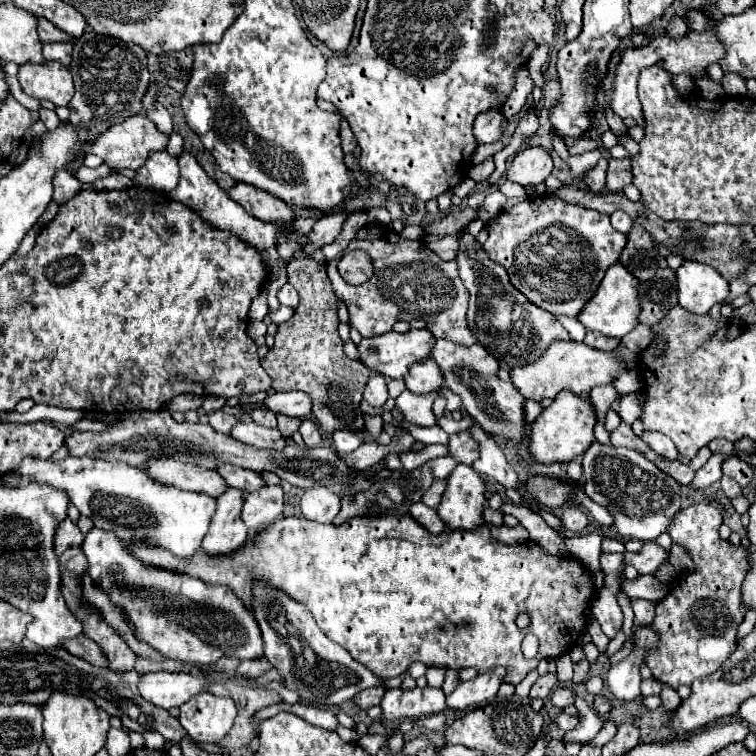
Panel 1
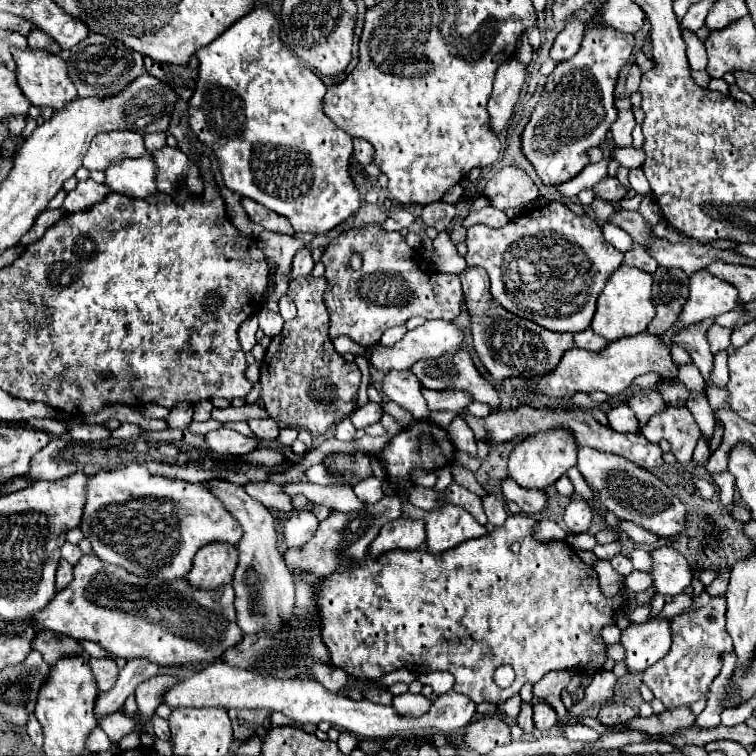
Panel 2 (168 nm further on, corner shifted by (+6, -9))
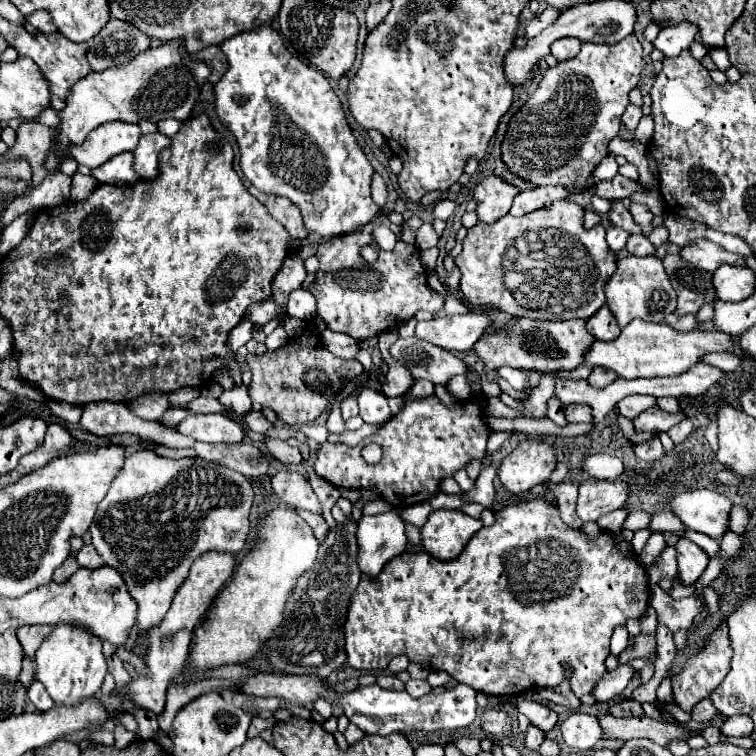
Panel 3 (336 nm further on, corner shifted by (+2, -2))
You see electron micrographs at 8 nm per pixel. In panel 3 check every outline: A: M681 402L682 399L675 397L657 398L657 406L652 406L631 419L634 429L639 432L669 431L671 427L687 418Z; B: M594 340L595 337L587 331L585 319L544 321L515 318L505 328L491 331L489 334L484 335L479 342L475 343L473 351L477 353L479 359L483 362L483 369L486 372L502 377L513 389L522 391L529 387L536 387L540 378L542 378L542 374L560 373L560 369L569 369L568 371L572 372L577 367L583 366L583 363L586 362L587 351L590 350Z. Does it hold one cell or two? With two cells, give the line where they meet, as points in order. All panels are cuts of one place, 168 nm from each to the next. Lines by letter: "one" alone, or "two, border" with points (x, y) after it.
A: two, border (657, 406), (669, 412), (682, 411)
B: two, border (494, 373), (500, 366), (509, 365), (516, 369), (541, 374)

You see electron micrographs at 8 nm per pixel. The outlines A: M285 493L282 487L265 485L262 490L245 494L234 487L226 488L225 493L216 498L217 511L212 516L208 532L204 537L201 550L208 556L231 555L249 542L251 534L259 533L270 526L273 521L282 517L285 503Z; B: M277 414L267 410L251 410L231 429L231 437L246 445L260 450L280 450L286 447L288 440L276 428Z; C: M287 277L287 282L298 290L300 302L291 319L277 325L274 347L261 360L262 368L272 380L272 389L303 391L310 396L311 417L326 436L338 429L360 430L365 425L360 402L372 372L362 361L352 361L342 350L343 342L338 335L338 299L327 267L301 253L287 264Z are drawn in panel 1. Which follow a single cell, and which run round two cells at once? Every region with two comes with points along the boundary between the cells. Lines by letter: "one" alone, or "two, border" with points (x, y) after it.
A: two, border (245, 494), (239, 517), (250, 534)
B: two, border (249, 414), (257, 424), (275, 428)
C: one

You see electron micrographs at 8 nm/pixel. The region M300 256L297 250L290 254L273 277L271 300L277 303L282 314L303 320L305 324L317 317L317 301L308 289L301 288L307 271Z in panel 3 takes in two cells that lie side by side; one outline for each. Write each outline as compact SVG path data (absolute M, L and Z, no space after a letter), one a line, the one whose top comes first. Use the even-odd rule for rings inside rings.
M297 250L290 254L285 259L282 269L276 273L271 282L271 300L277 303L282 314L287 313L286 302L288 301L288 296L292 291L301 288L307 276L303 259L300 256Z
M298 288L290 293L286 302L286 309L285 315L303 320L304 324L317 317L316 298L305 288Z

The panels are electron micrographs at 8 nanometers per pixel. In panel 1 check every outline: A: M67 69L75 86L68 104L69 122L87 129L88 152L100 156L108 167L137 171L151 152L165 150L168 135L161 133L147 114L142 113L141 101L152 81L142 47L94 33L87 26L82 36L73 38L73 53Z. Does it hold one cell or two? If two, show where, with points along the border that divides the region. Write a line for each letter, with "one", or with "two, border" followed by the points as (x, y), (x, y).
A: two, border (141, 113), (111, 124), (90, 143)

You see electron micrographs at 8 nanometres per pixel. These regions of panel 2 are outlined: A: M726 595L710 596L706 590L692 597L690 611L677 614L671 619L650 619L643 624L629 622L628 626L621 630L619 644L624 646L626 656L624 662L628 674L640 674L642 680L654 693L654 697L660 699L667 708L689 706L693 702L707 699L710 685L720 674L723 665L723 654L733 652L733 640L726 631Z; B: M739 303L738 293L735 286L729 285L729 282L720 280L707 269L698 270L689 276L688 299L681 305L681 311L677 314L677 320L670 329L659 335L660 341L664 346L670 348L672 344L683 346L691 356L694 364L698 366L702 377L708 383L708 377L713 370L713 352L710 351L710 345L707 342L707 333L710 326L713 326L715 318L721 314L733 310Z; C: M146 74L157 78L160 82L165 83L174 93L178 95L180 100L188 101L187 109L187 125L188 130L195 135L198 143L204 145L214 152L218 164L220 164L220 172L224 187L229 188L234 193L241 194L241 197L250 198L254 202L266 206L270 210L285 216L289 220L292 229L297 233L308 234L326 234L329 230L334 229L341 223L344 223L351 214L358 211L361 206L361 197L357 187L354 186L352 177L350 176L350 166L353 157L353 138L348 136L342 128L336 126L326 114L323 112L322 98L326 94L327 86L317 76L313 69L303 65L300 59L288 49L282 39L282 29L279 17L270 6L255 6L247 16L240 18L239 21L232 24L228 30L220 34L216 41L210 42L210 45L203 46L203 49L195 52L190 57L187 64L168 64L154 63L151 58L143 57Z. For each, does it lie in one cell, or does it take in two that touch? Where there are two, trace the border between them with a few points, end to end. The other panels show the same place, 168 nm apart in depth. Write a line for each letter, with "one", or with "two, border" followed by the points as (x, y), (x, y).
A: two, border (670, 619), (668, 625), (671, 644), (668, 651), (642, 673)
B: two, border (711, 321), (709, 319), (702, 320), (681, 329), (672, 338), (673, 343)
C: two, border (195, 55), (198, 62), (197, 75), (194, 89), (188, 101)

